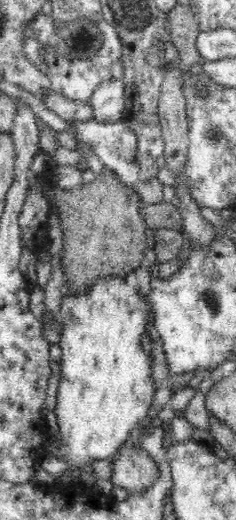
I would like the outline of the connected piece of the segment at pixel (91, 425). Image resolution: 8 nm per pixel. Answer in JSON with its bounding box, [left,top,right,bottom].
[55,277,157,464]

